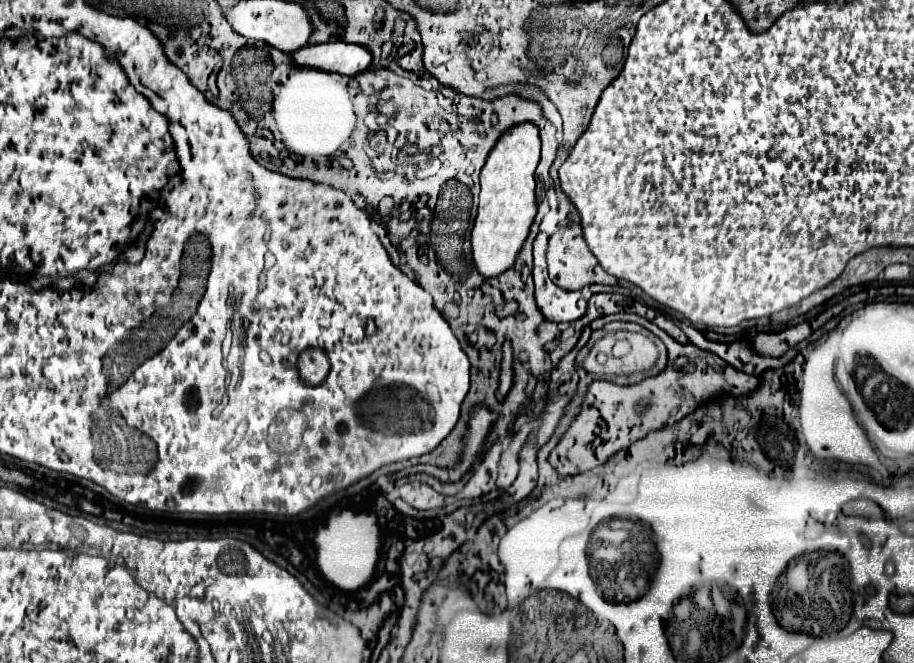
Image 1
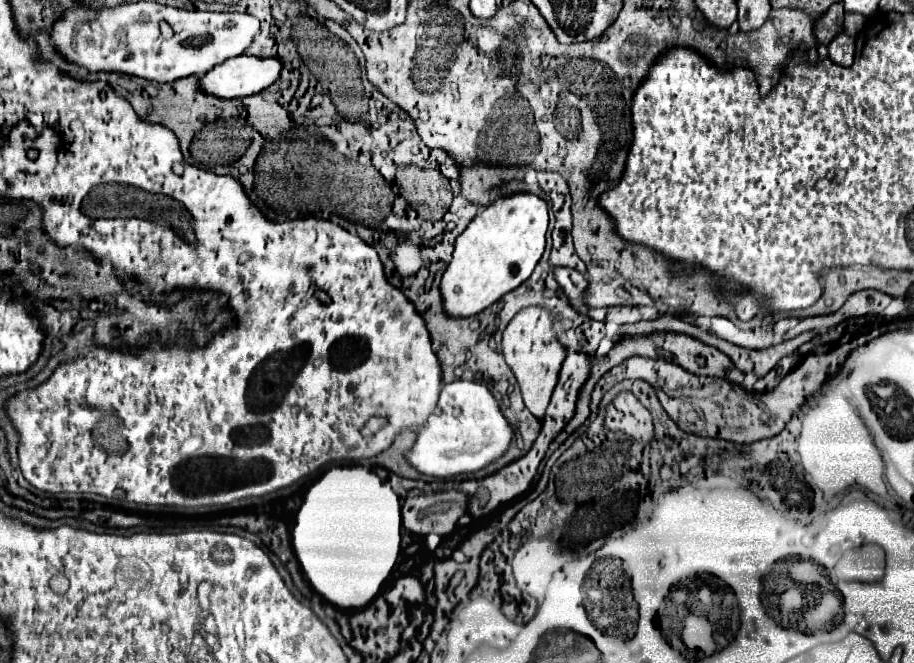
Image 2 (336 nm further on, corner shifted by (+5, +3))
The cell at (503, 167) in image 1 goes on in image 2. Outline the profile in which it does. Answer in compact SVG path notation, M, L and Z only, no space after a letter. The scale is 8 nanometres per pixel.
M535 194L499 198L495 204L483 208L465 232L457 236L453 258L443 272L441 298L447 316L473 318L501 296L521 286L543 256L547 224L547 204Z

